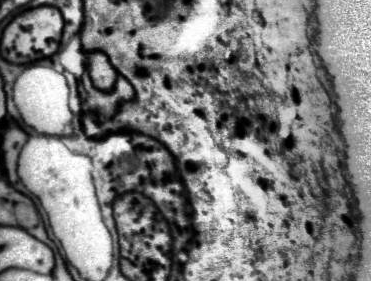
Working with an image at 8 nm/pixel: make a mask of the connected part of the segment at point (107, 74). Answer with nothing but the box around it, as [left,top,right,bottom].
[87,51,117,91]

